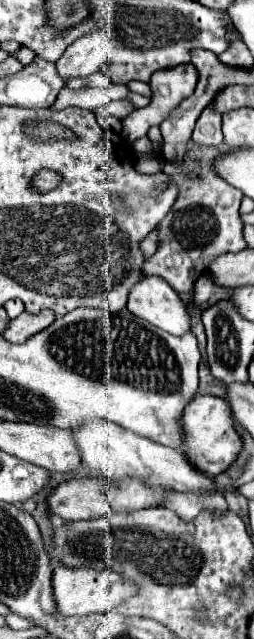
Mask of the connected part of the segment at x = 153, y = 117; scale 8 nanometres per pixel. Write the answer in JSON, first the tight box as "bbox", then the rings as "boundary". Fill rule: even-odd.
{"bbox":[122,62,198,142],"boundary":[[[192,62],[180,64],[164,72],[156,72],[156,76],[152,76],[150,80],[150,86],[154,90],[152,104],[144,110],[134,110],[132,122],[122,122],[122,136],[128,142],[146,136],[150,126],[162,124],[164,118],[168,118],[168,114],[194,92],[196,84],[198,70]]]}

